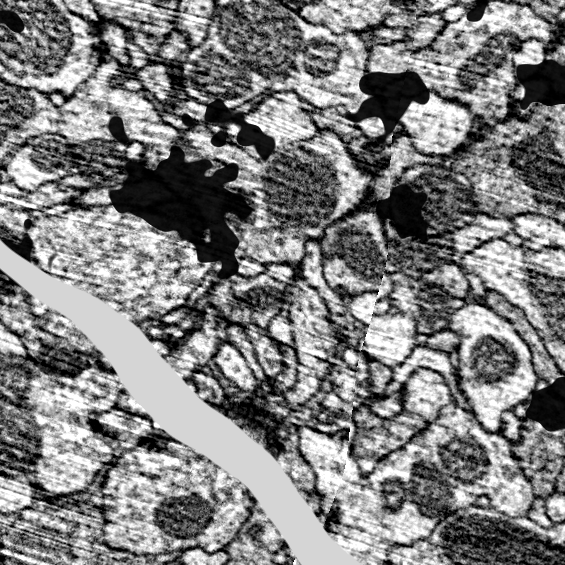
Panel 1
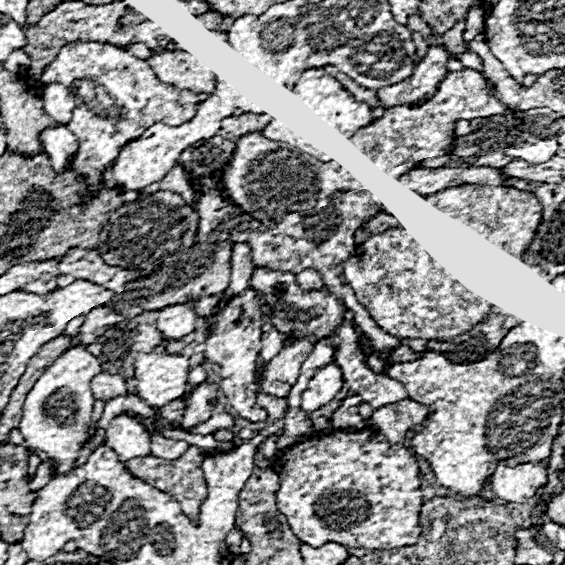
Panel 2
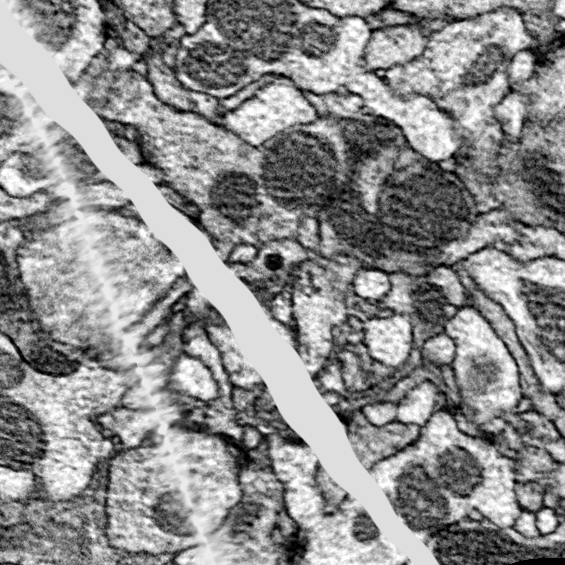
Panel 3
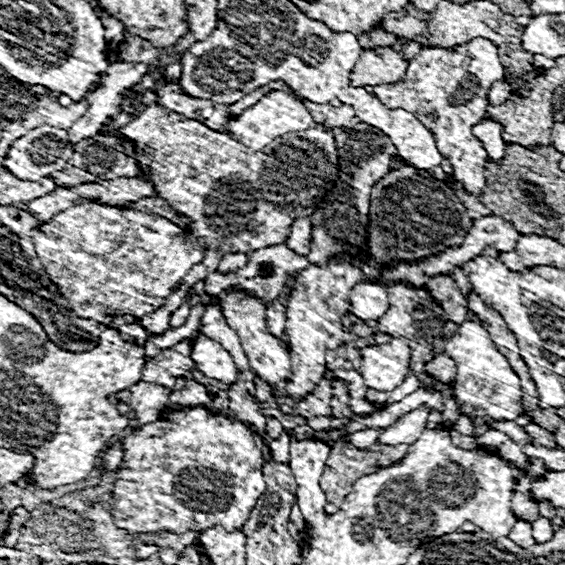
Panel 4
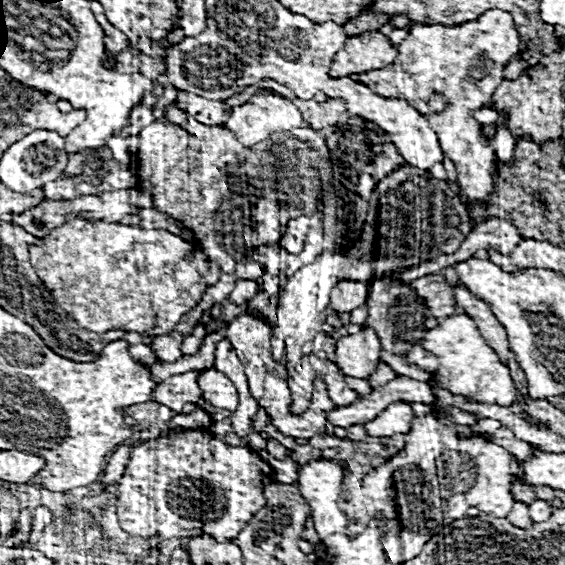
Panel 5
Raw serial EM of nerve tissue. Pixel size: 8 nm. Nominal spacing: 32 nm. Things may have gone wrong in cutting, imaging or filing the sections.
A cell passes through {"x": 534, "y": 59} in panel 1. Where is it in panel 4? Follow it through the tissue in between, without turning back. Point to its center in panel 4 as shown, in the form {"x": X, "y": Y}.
{"x": 500, "y": 91}

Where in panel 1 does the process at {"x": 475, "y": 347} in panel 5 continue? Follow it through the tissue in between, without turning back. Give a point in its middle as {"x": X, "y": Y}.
{"x": 494, "y": 377}

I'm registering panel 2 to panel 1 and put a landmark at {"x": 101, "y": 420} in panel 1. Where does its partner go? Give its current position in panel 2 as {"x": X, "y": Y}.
{"x": 423, "y": 409}

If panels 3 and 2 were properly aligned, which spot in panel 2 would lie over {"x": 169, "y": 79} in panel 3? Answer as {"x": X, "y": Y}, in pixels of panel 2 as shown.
{"x": 423, "y": 74}

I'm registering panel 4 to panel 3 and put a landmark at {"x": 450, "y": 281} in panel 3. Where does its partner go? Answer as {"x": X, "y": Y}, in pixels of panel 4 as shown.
{"x": 449, "y": 293}

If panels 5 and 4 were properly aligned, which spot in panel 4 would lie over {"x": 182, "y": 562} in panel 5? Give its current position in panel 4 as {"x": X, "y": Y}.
{"x": 193, "y": 556}

